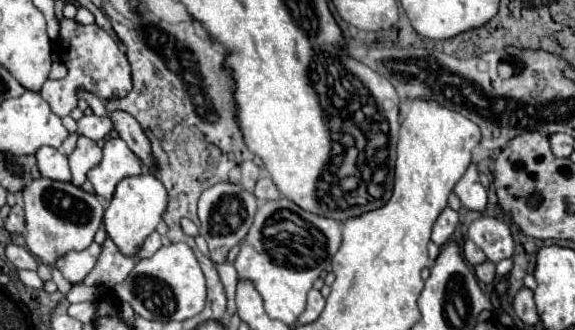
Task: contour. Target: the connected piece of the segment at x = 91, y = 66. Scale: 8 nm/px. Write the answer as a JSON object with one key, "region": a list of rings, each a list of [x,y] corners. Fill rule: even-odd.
{"region":[[[70,18],[58,20],[60,34],[58,34],[58,58],[64,62],[68,74],[62,80],[46,80],[40,96],[50,104],[51,110],[60,118],[69,115],[78,104],[78,90],[86,90],[96,94],[98,98],[124,98],[132,90],[132,76],[130,76],[130,62],[126,54],[118,48],[116,40],[96,24],[80,24]]]}

